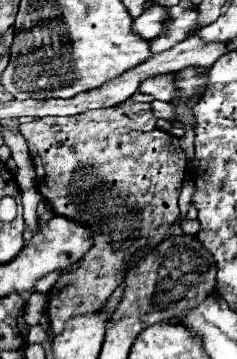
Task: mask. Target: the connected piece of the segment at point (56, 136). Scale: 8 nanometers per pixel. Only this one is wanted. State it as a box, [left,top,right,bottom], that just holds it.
[18,101,188,335]

